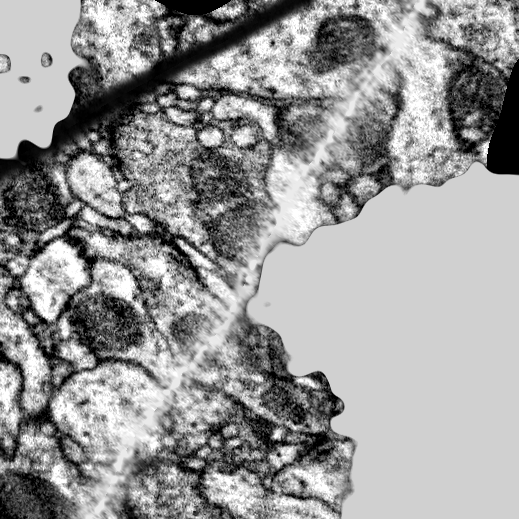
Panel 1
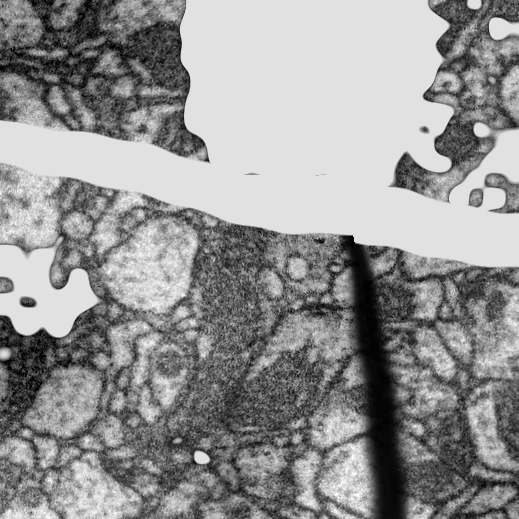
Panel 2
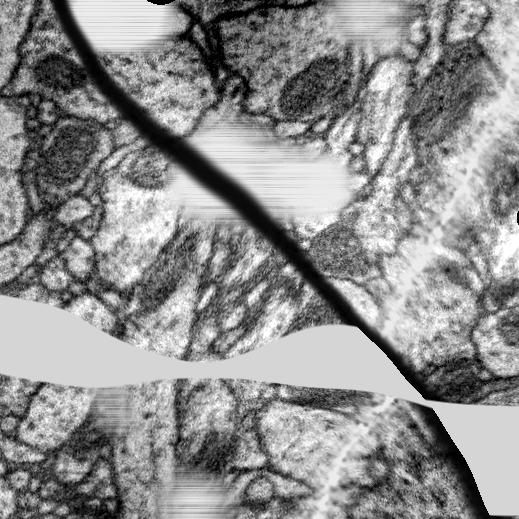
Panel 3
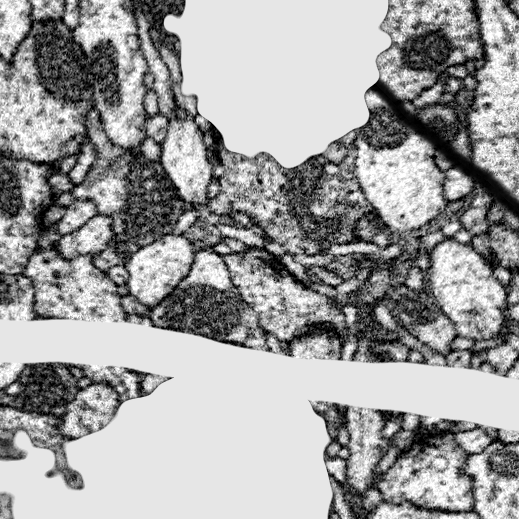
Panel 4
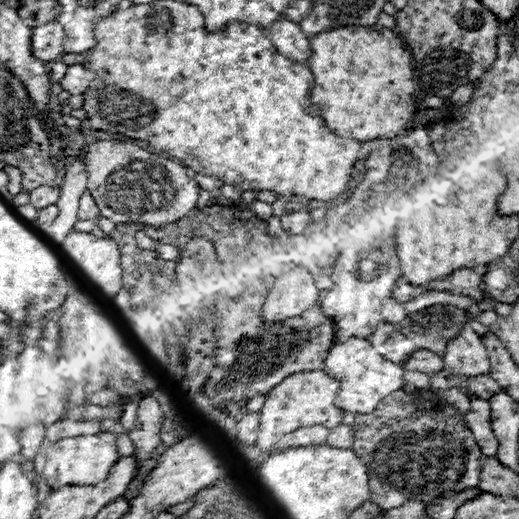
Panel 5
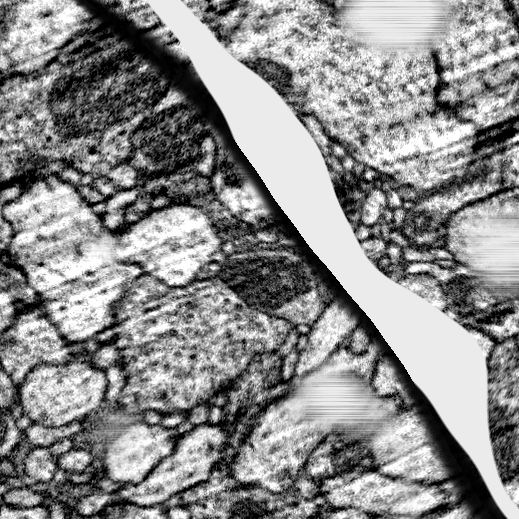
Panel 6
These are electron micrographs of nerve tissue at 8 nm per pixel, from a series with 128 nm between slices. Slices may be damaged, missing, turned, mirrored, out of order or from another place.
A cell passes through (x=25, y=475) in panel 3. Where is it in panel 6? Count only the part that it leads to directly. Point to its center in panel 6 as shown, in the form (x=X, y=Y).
(x=77, y=461)

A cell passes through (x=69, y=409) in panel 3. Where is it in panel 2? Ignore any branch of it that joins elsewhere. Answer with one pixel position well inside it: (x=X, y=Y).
(x=67, y=405)

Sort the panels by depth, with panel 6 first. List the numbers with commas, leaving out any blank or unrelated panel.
6, 5, 2, 1, 4, 3

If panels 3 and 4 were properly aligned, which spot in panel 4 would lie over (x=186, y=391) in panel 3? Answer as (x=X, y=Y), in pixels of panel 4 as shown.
(x=338, y=309)

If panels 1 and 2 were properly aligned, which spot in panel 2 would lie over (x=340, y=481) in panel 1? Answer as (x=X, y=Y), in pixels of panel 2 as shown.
(x=98, y=502)

